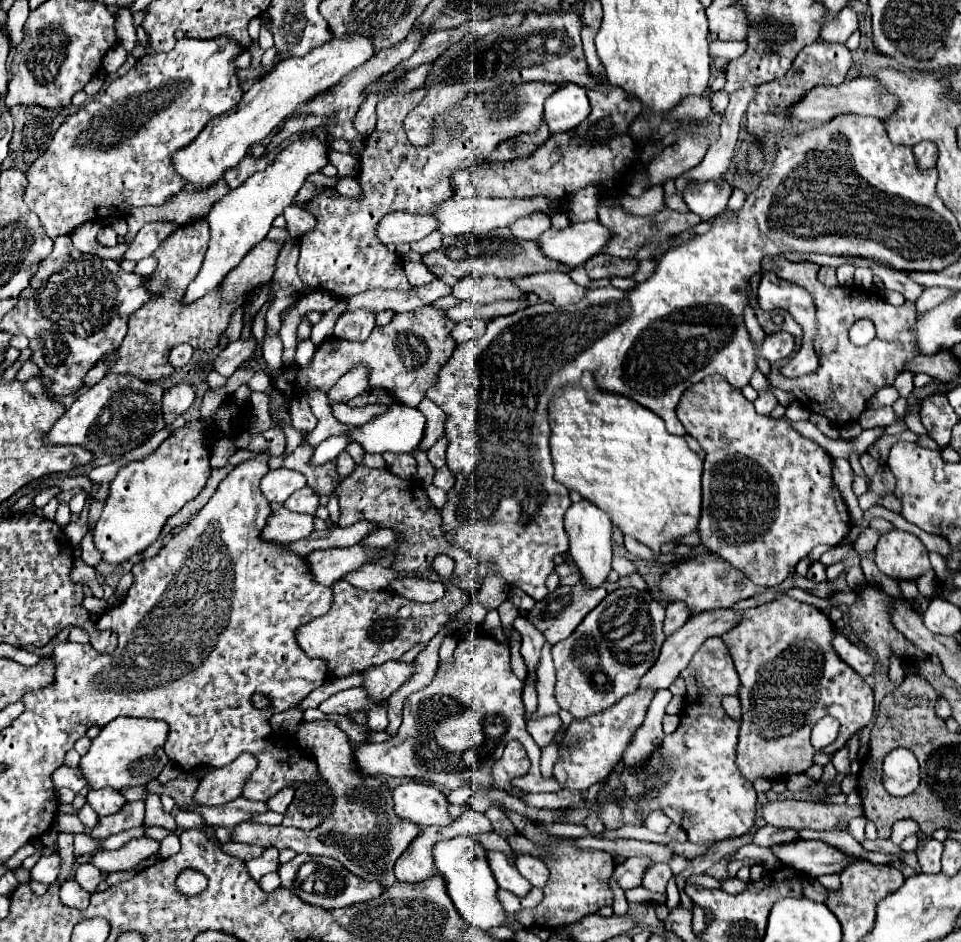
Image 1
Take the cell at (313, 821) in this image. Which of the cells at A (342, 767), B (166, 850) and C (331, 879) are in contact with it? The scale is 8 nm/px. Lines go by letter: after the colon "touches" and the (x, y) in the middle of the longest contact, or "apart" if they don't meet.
A: touches (324, 821)
B: apart
C: apart

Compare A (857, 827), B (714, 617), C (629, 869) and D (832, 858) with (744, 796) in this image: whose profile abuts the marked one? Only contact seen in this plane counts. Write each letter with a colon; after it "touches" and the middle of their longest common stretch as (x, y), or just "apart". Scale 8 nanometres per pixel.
A: apart
B: touches (695, 652)
C: apart
D: apart

